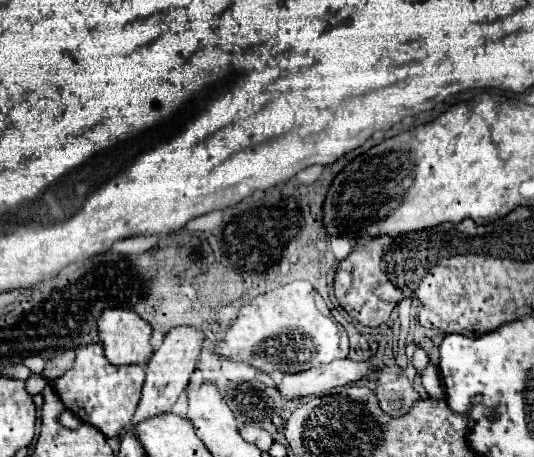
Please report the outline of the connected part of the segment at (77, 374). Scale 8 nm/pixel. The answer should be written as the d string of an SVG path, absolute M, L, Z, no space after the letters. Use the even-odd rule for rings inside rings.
M100 343L82 345L82 351L76 351L74 367L54 383L56 393L68 411L72 411L80 421L94 425L108 439L118 437L120 431L130 423L138 401L140 389L144 383L144 369L140 365L116 367L104 357Z

